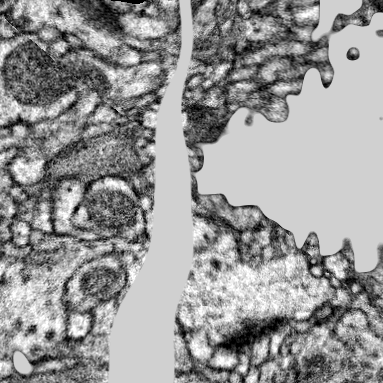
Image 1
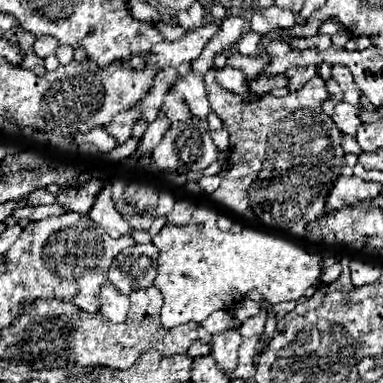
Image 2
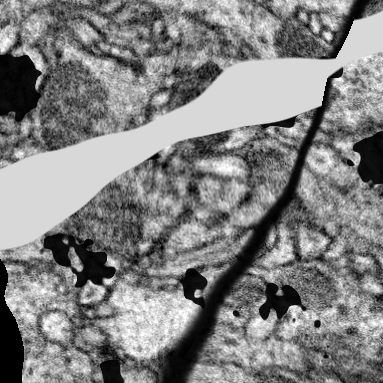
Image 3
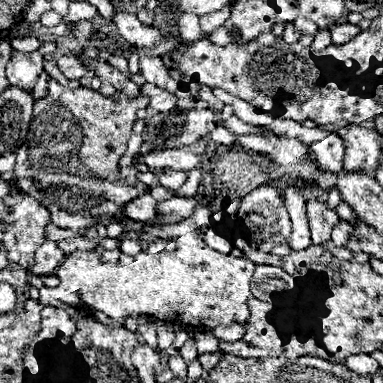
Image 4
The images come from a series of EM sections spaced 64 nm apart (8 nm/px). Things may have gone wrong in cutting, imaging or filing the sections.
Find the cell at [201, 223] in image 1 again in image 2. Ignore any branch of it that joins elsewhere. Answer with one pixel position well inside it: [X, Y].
[182, 212]

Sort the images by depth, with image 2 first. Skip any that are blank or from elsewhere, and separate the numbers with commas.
2, 3, 4, 1

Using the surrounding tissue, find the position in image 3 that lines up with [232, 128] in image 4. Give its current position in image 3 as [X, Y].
[273, 140]

